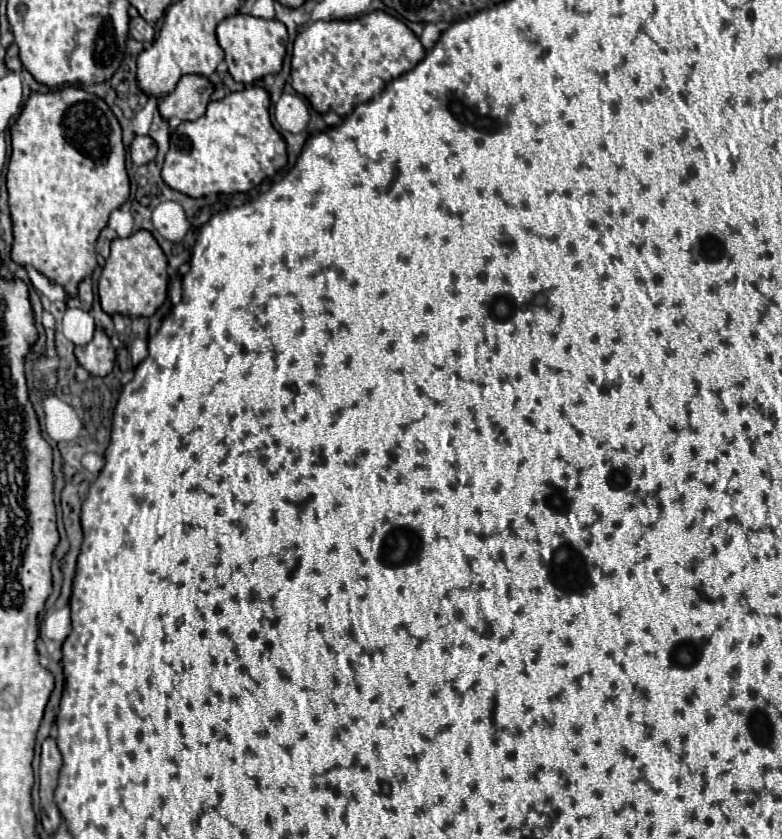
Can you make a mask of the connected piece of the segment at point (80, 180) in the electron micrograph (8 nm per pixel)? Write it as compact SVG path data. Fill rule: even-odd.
M62 87L50 93L32 93L22 107L20 117L10 129L12 155L6 173L14 241L10 259L18 265L32 265L52 283L64 287L68 297L76 295L78 283L92 275L96 267L96 239L106 227L108 217L130 193L126 173L126 149L122 143L120 123L110 107L96 95L80 87Z

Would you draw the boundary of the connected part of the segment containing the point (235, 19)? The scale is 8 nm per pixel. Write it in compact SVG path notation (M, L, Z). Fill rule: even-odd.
M236 13L232 17L226 17L218 29L218 43L226 53L226 63L230 75L240 83L254 83L262 79L264 75L274 75L282 69L282 61L286 55L284 43L288 41L286 25L278 19L260 19L254 15Z

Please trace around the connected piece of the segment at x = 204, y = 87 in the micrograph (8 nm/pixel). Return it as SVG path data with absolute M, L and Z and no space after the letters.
M184 75L176 89L160 101L160 113L164 119L180 117L182 121L194 121L204 115L212 93L214 83L210 77Z

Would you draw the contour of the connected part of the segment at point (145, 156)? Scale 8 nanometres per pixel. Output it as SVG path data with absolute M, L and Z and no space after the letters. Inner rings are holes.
M136 135L130 143L130 157L134 165L146 165L156 157L156 143L152 137L148 135Z

